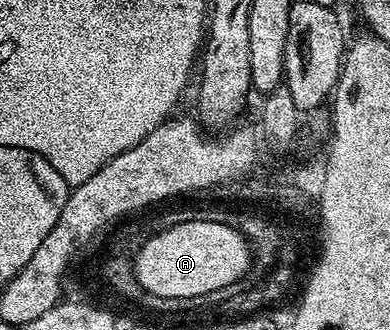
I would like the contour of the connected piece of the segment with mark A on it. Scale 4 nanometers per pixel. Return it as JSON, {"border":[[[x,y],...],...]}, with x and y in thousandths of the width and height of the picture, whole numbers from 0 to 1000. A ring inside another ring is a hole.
{"border":[[[500,661],[464,664],[462,679],[387,718],[344,776],[344,821],[354,855],[377,894],[405,894],[413,903],[492,903],[497,894],[528,894],[541,882],[567,879],[636,836],[636,809],[649,800],[646,758],[610,694]]]}

